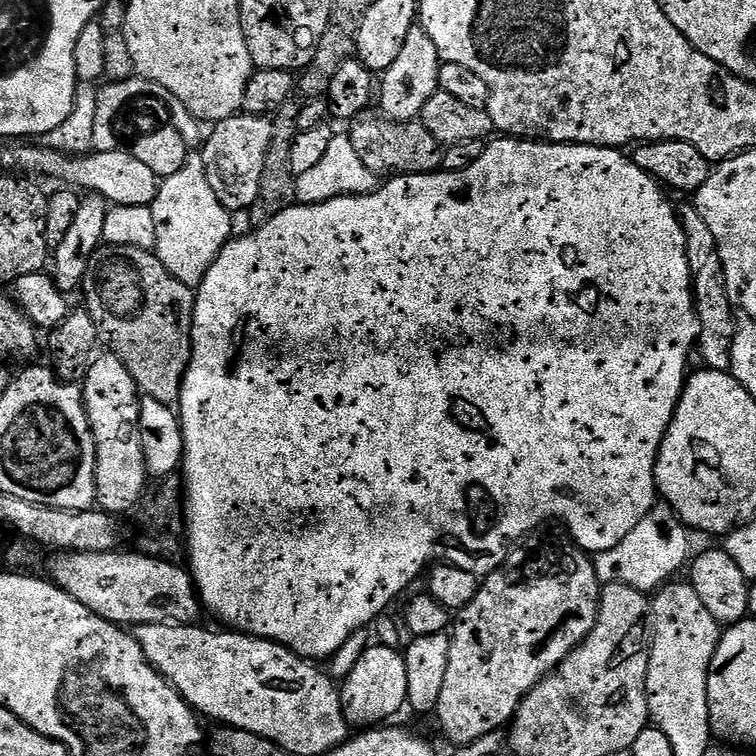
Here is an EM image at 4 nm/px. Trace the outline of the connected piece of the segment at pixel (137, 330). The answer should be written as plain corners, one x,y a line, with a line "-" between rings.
104,244
86,266
83,292
83,307
94,318
99,343
130,370
144,396
175,405
192,357
195,291
171,276
155,251

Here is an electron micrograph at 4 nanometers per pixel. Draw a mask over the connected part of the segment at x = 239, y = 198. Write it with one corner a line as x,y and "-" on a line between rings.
237,114
219,121
216,128
203,141
204,165
210,190
218,194
218,202
233,214
251,209
258,198
258,182
262,178
262,162
266,162
266,150
270,150
273,121
268,116

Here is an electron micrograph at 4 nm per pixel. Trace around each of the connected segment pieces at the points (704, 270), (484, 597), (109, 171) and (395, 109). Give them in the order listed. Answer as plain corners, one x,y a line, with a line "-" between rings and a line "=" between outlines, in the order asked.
681,207
678,215
686,234
686,258
690,262
692,297
696,303
696,317
700,327
698,356
700,352
701,358
704,359
703,367
726,372
732,367
736,320
732,317
730,294
726,294
726,274
722,270
722,258
718,255
718,242
714,242
710,226
706,226
706,221
702,219
702,214
698,214
696,207
=
536,539
513,547
506,563
483,577
474,602
459,609
455,617
450,632
450,663
446,666
442,695
434,713
434,719
440,723
452,746
478,742
482,734
498,732
511,725
524,695
535,684
551,676
556,667
572,655
572,651
592,633
600,616
602,585
595,573
593,557
575,543
559,544
556,540
=
36,146
36,148
12,148
4,156
5,169
19,170
24,174
41,172
52,180
64,179
65,185
85,193
97,192
108,199
109,205
138,206
139,204
151,205
156,197
158,177
134,158
130,150
117,150
110,153
93,151
89,155
71,156
56,152
52,148
=
419,26
412,28
410,34
406,34
406,43
402,45
402,51
398,53
394,66
390,66
390,70
386,70
379,77
379,111
390,120
415,121
421,115
426,102
440,87
438,74
441,63
438,46
434,46
430,34
426,34
426,30

